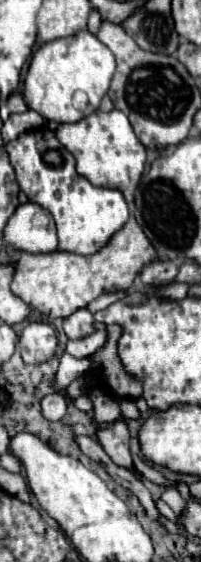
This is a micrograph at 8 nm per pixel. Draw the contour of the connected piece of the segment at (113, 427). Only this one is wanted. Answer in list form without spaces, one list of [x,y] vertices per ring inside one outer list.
[[[122,419],[98,429],[98,441],[116,465],[126,467],[126,469],[132,467],[132,457],[130,457],[130,449],[128,449],[130,431]]]

